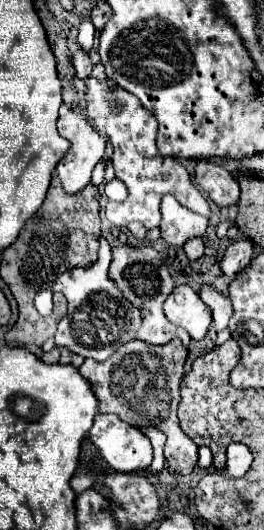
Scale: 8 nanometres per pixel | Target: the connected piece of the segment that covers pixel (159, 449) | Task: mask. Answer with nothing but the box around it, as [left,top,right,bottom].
[137,427,165,471]

